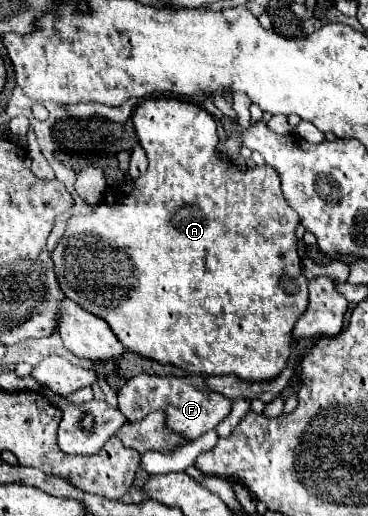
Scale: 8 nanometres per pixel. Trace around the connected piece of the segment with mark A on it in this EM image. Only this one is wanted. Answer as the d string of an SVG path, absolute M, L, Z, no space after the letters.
M174 97L146 99L136 107L132 121L134 121L138 141L148 155L148 169L144 175L140 175L134 181L108 187L100 205L96 205L92 213L68 219L68 227L52 253L60 289L64 291L66 297L76 301L82 309L102 317L110 325L118 341L126 349L142 357L154 359L158 363L170 363L190 373L202 373L202 375L234 373L246 381L274 379L286 367L286 361L292 349L290 333L294 329L294 323L306 311L306 305L308 305L308 281L300 267L300 257L298 257L296 237L294 237L294 231L300 219L282 197L278 173L274 173L274 169L270 169L268 165L240 171L229 160L218 157L216 145L220 139L216 131L218 129L216 119L196 103L178 101Z

